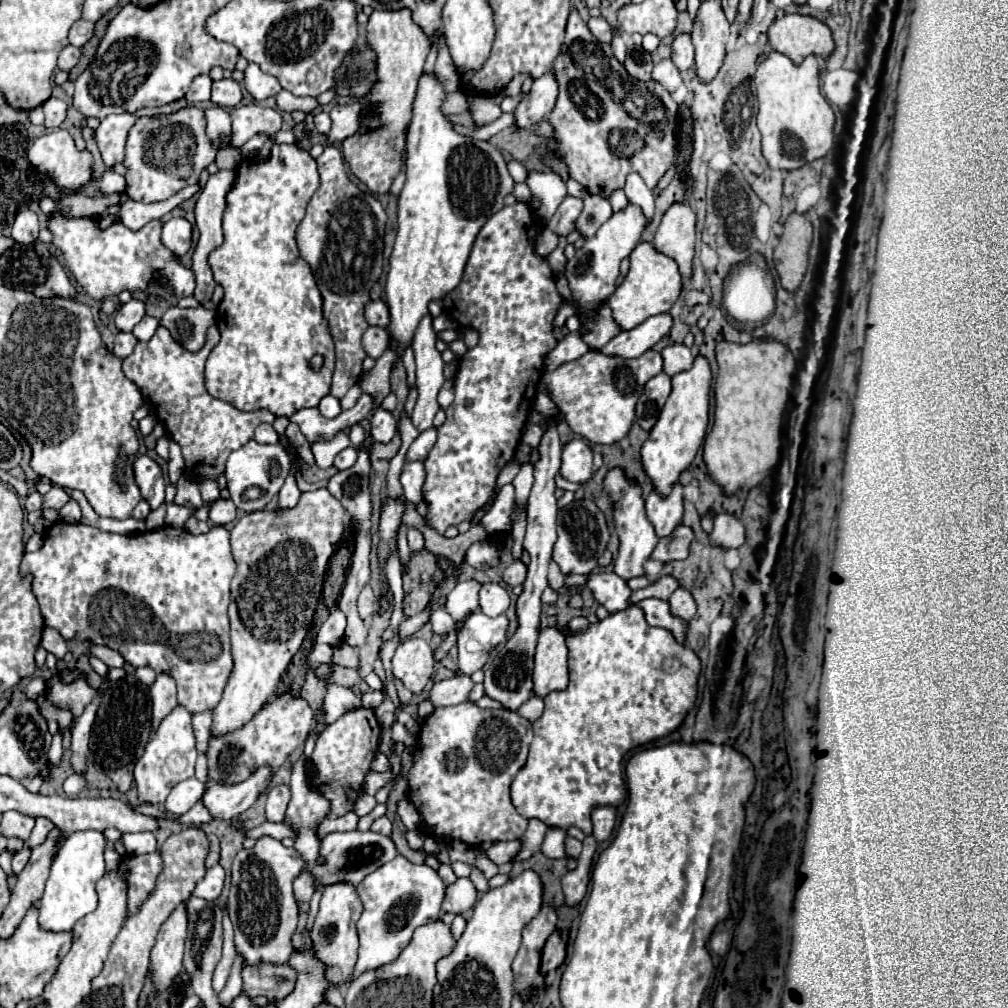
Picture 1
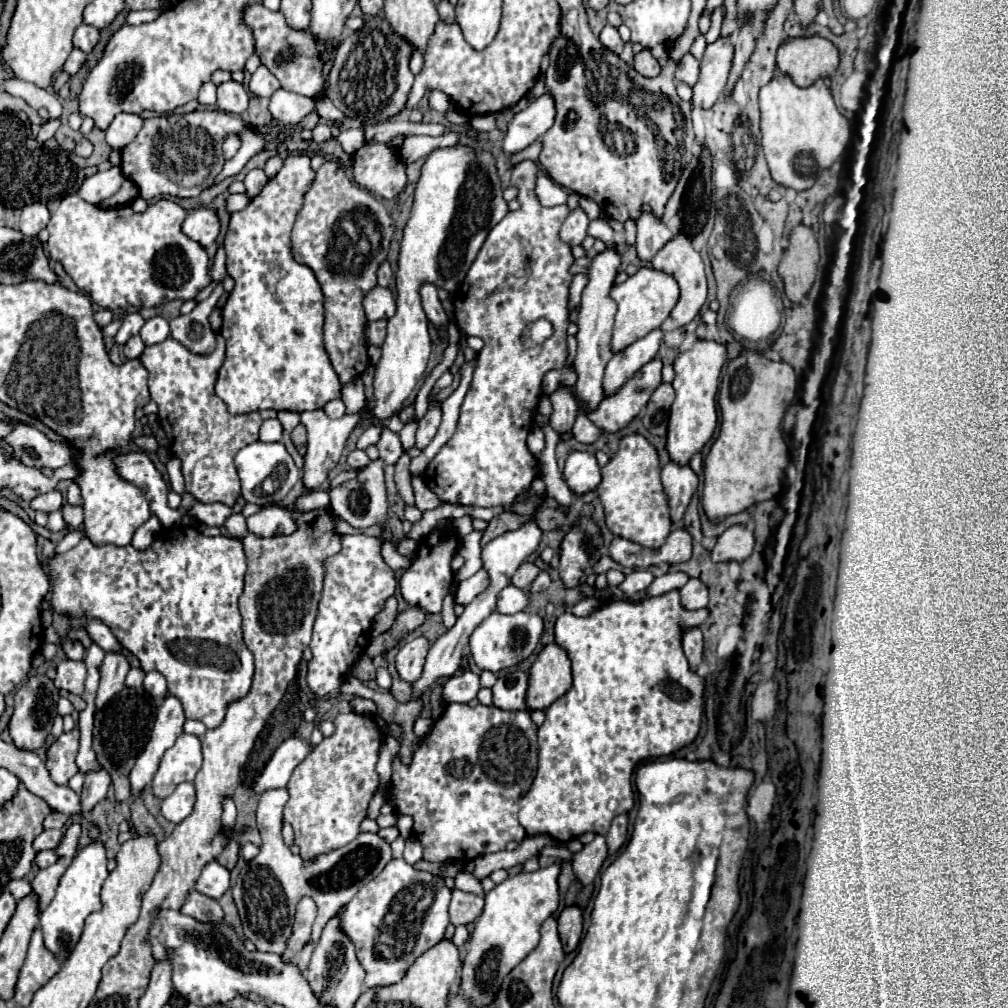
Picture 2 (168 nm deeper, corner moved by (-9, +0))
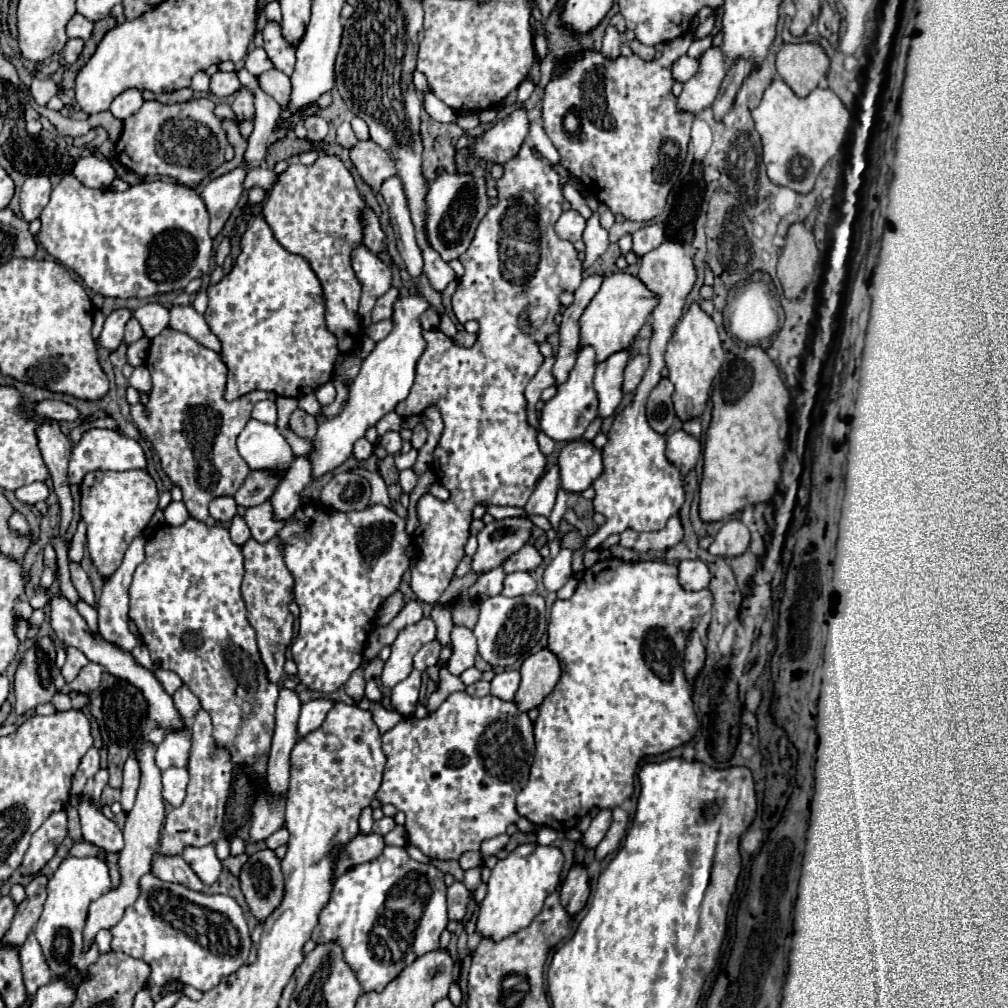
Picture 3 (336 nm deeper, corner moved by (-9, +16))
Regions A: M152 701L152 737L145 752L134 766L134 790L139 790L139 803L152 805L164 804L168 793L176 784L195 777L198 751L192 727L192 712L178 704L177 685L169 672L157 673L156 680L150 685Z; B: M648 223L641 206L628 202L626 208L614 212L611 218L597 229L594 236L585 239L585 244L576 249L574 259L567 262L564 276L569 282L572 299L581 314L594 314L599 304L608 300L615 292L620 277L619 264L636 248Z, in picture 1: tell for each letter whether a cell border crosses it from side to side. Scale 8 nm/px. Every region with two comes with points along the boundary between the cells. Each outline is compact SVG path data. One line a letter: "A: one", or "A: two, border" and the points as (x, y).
A: two, border (177, 702), (164, 716), (153, 728)
B: one

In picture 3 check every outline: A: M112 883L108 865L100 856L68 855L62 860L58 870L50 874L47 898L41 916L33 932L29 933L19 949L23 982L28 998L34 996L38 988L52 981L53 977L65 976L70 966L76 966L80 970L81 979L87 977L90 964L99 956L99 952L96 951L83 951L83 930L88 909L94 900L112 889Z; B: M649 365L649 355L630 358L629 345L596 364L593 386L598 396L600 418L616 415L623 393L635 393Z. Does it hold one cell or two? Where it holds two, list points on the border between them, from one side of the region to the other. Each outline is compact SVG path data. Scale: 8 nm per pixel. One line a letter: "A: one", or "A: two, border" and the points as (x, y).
A: two, border (33, 930), (43, 956), (47, 961), (47, 966), (53, 976)
B: two, border (631, 358), (625, 365), (622, 375), (621, 389), (623, 392)

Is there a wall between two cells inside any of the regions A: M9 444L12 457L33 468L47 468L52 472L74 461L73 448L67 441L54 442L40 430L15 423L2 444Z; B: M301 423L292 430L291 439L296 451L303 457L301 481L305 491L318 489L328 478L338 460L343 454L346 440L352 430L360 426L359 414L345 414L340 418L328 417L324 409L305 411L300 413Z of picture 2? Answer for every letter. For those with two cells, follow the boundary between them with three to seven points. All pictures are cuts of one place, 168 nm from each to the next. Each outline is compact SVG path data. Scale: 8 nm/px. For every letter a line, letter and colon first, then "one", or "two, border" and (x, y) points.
A: one
B: two, border (301, 422), (305, 427), (306, 433), (306, 449), (303, 457)

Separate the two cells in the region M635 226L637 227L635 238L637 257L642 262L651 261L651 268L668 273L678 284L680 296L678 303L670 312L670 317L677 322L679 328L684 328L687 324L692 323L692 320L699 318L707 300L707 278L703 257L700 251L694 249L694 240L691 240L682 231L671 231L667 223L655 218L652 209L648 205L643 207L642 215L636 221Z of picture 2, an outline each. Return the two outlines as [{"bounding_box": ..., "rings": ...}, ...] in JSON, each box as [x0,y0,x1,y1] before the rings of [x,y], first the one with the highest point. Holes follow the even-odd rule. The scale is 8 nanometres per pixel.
[{"bounding_box":[635,205,674,262],"rings":[[[648,205],[643,207],[640,219],[636,221],[637,233],[635,238],[636,254],[642,262],[650,262],[652,257],[659,252],[662,247],[674,235],[668,224],[655,218],[652,209]]]},{"bounding_box":[652,231,707,328],"rings":[[[682,231],[674,232],[671,240],[652,257],[652,267],[660,272],[668,273],[676,280],[678,284],[680,296],[678,303],[674,306],[670,317],[673,318],[679,328],[684,328],[692,320],[698,319],[707,300],[707,278],[705,275],[705,264],[700,251],[696,251],[693,247],[694,240],[691,240],[686,233]]]}]

